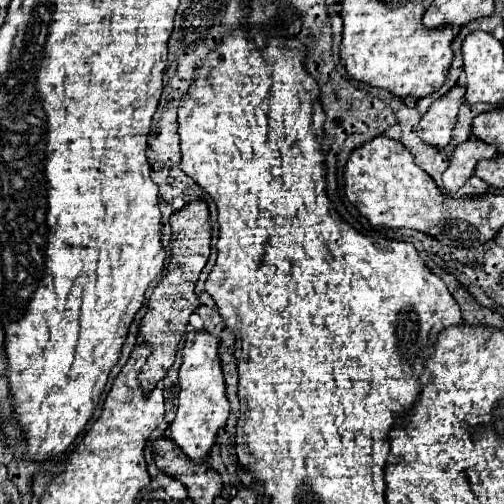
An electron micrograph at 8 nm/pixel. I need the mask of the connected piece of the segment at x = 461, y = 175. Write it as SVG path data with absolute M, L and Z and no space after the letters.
M470 139L458 145L450 157L450 165L442 175L444 189L448 193L456 193L472 175L474 167L482 159L492 159L496 157L496 147L488 145L480 139Z

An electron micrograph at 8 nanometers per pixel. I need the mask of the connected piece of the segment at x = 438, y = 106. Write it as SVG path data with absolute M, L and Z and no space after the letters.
M456 85L446 95L436 99L428 113L420 119L420 139L434 149L444 149L452 141L452 129L456 125L458 109L464 101L464 87Z

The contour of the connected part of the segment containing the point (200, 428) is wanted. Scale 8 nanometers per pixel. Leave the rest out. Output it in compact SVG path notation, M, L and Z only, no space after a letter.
M190 331L182 349L182 365L178 371L178 411L170 423L170 439L192 459L194 463L204 463L218 429L226 423L230 413L230 403L226 397L226 383L218 359L218 337L206 331Z

